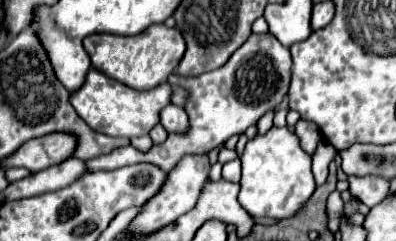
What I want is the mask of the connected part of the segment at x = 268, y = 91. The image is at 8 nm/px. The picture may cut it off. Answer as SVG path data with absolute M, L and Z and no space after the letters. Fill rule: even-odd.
M250 35L246 43L240 49L236 49L220 69L214 69L210 73L202 73L196 77L182 77L178 73L172 73L168 77L168 83L188 91L184 109L190 117L190 127L184 133L168 133L164 143L152 145L152 149L146 153L134 149L132 145L126 145L114 149L108 155L84 161L86 171L118 169L134 163L154 163L160 165L164 171L172 171L182 157L190 153L194 155L208 153L226 139L230 139L232 135L244 133L250 125L258 123L258 119L268 109L274 109L284 99L290 85L290 67L292 67L290 53L278 41L270 39L272 39L270 35ZM260 37L266 39L260 43Z

